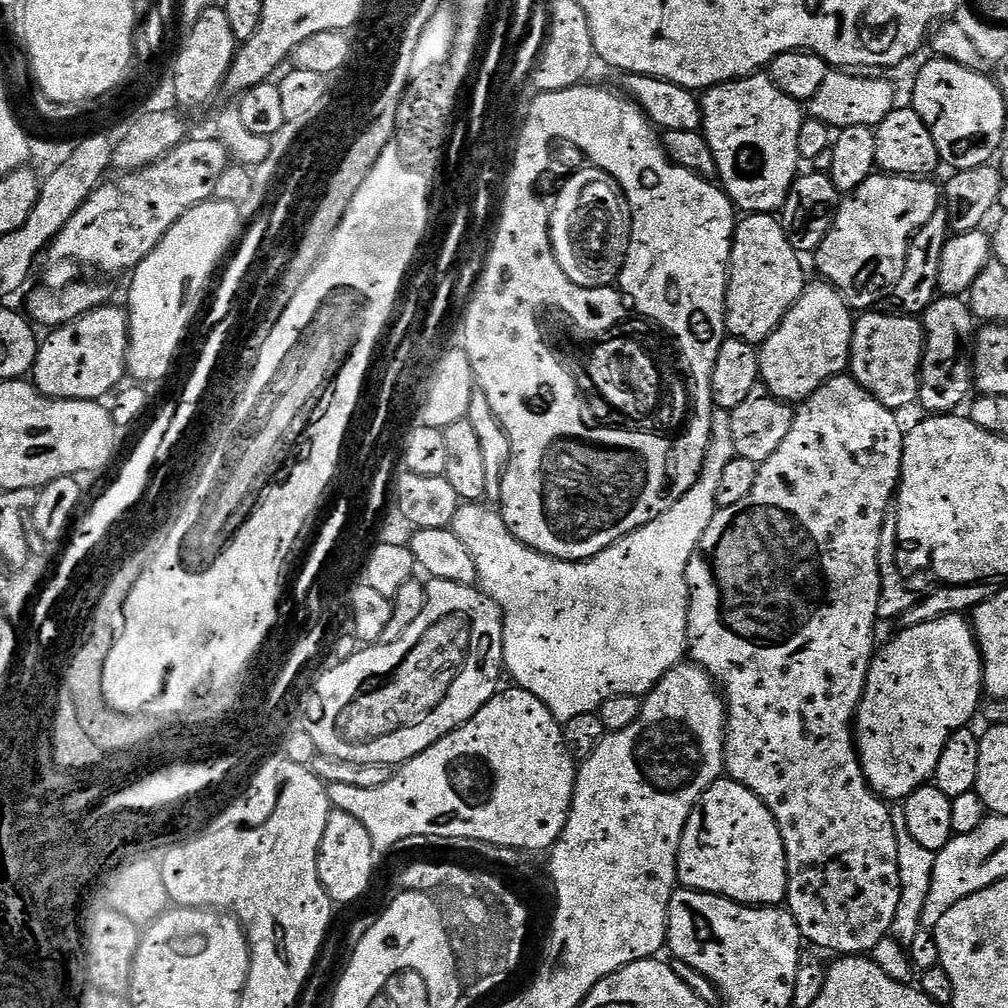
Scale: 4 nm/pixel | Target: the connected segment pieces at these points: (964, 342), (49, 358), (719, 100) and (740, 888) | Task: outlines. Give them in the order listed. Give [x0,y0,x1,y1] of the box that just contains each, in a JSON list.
[[919,295,978,414],[30,306,128,401],[699,74,806,214],[676,778,788,905]]

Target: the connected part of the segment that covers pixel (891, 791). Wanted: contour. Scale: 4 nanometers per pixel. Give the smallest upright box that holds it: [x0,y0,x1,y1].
[854,615,985,802]

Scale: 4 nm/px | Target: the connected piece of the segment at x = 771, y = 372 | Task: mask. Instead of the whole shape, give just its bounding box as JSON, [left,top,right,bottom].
[759,278,854,402]

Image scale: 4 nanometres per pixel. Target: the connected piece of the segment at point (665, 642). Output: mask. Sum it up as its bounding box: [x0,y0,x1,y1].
[451,408,735,722]

